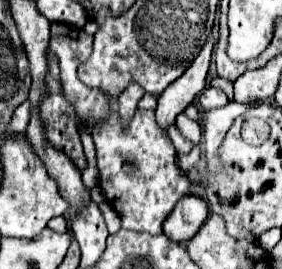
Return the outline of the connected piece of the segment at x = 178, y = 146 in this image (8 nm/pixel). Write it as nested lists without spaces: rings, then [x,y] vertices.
[[[175,124],[168,127],[167,133],[178,154],[188,154],[192,149],[192,143],[182,137]]]

